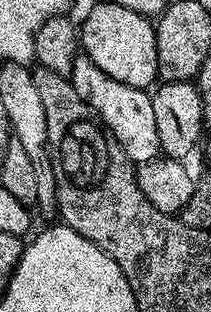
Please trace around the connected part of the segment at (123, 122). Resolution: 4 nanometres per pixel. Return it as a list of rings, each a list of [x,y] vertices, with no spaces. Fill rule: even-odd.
[[[77,54],[74,58],[70,79],[74,90],[78,90],[78,98],[92,107],[100,123],[120,143],[133,165],[145,164],[161,155],[152,97],[145,89],[114,82],[110,74],[102,74],[102,70],[98,70],[98,66],[94,66],[94,62],[90,62],[90,58],[83,54]]]

